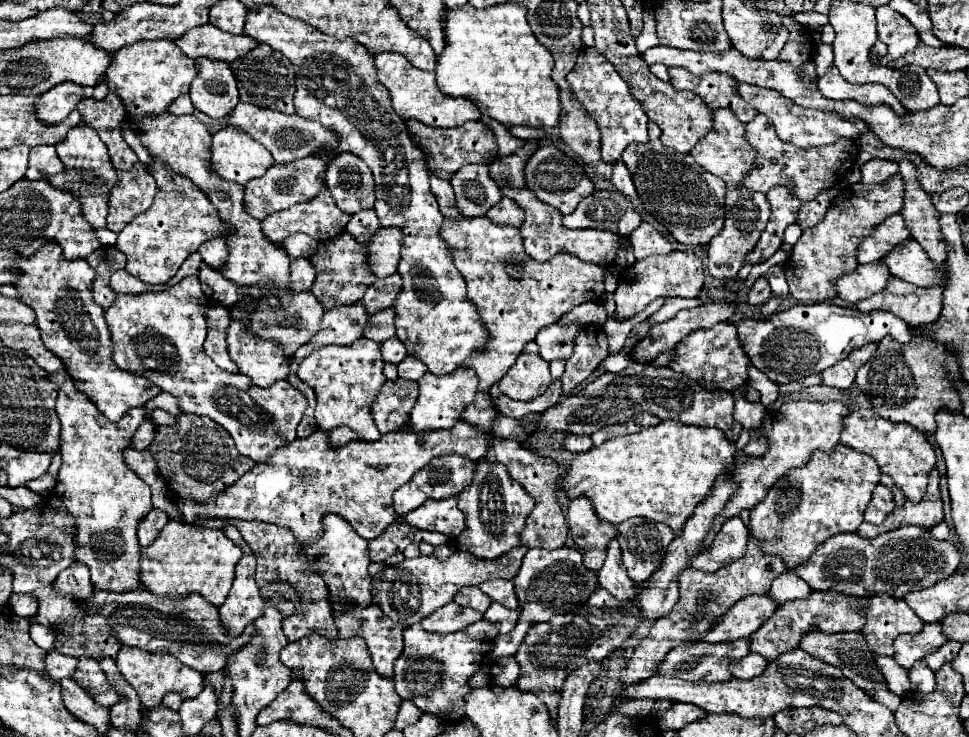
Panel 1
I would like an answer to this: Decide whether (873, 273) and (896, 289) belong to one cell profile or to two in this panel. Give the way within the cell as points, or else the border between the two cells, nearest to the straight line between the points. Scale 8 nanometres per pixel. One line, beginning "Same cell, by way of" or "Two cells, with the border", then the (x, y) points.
Two cells, with the border (856, 305), (859, 301), (869, 299), (869, 297), (883, 291), (892, 276)

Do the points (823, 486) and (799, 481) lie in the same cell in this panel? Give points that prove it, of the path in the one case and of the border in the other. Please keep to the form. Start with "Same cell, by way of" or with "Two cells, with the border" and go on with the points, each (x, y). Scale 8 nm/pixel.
Same cell, by way of (803, 476)

